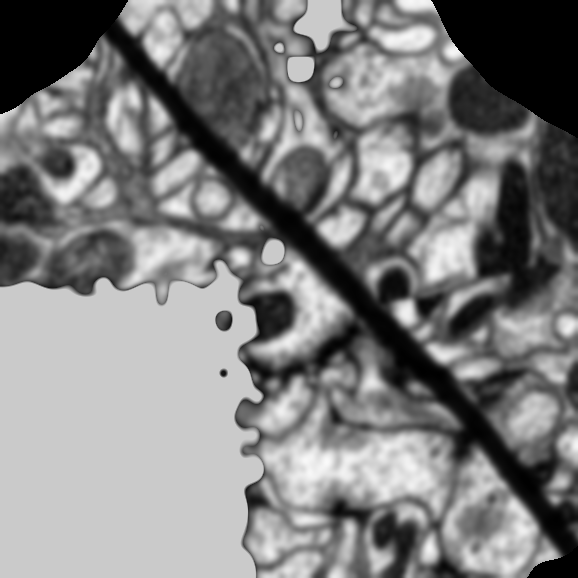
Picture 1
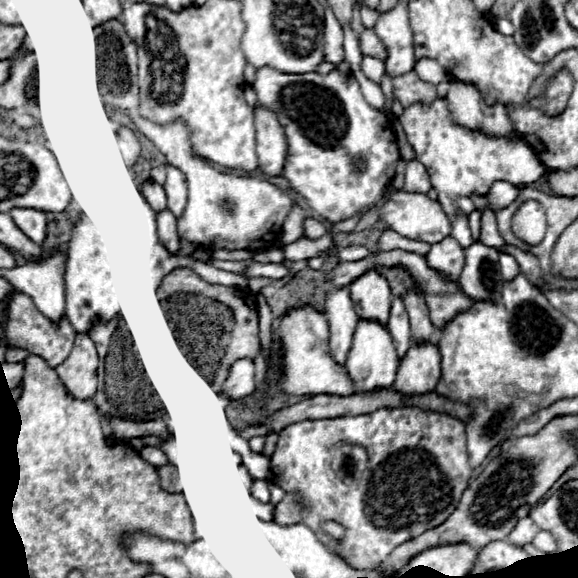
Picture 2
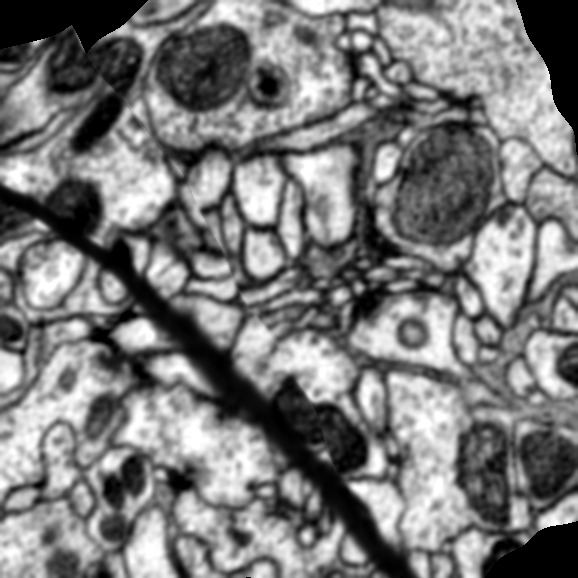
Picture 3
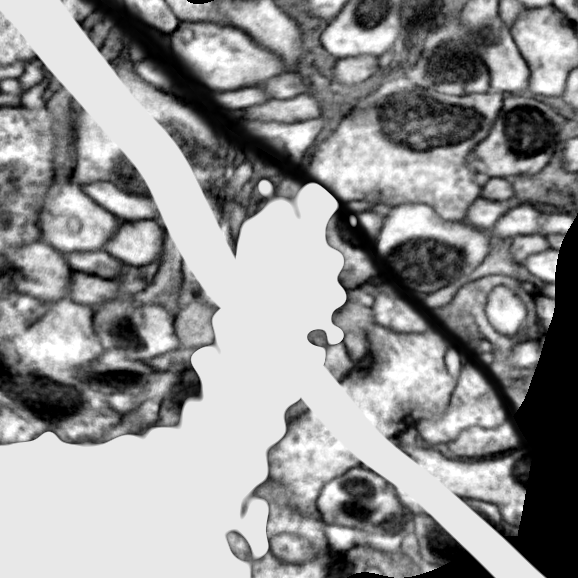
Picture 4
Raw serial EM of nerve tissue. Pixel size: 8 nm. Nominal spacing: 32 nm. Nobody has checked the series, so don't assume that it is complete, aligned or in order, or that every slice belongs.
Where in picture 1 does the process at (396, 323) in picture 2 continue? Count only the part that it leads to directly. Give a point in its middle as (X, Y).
(381, 218)

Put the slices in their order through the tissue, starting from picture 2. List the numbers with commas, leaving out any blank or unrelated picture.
2, 3, 4, 1

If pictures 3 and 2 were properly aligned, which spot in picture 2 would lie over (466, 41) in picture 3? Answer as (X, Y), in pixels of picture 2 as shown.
(103, 505)

